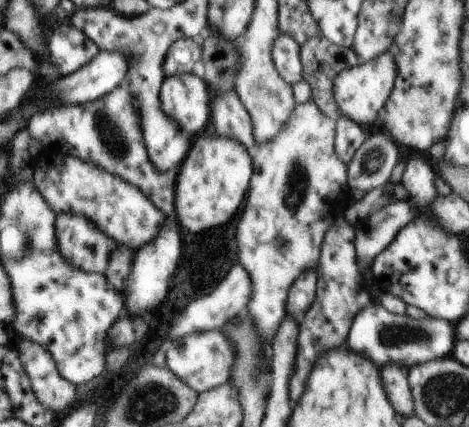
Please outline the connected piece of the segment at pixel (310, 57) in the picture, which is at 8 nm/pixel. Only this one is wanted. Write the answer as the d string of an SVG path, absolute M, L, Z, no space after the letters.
M319 32L316 36L301 44L301 61L303 64L303 80L312 89L311 99L316 103L316 106L320 107L320 110L323 110L325 115L336 120L340 114L335 103L333 84L335 78L344 69L360 64L353 47L338 46Z

